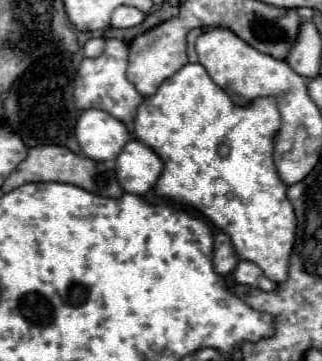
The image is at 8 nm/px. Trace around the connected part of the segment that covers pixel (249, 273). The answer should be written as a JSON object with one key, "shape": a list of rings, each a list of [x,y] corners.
{"shape":[[[241,260],[237,264],[237,268],[233,270],[233,278],[237,284],[247,284],[247,286],[255,286],[255,288],[261,288],[261,290],[275,290],[275,282],[269,280],[261,268],[253,262],[247,262],[247,260]]]}

